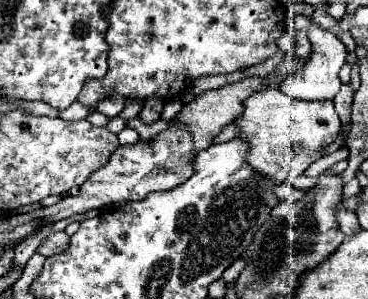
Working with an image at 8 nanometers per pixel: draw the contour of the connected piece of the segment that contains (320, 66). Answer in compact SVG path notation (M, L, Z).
M317 24L311 26L307 36L311 40L311 60L307 62L307 66L303 70L299 70L291 78L287 78L281 84L281 90L285 94L289 94L291 98L299 98L299 100L333 100L341 88L339 70L343 66L343 60L347 58L347 48L335 34L321 30Z

